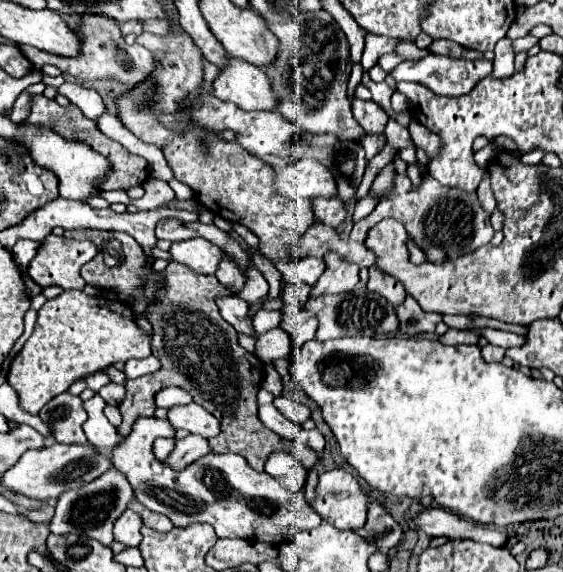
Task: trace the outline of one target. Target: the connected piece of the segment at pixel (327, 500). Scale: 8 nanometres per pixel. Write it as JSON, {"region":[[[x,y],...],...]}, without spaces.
{"region":[[[342,468],[320,476],[310,508],[338,530],[358,530],[366,522],[366,494],[358,480]]]}

